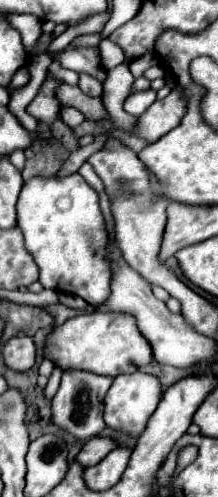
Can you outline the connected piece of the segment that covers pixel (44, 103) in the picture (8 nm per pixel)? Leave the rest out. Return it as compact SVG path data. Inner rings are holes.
M46 78L40 92L28 106L28 112L34 118L38 118L38 122L40 122L40 136L50 136L50 122L56 118L56 114L60 110L58 100L54 100L54 86L58 86L58 84L60 82Z

